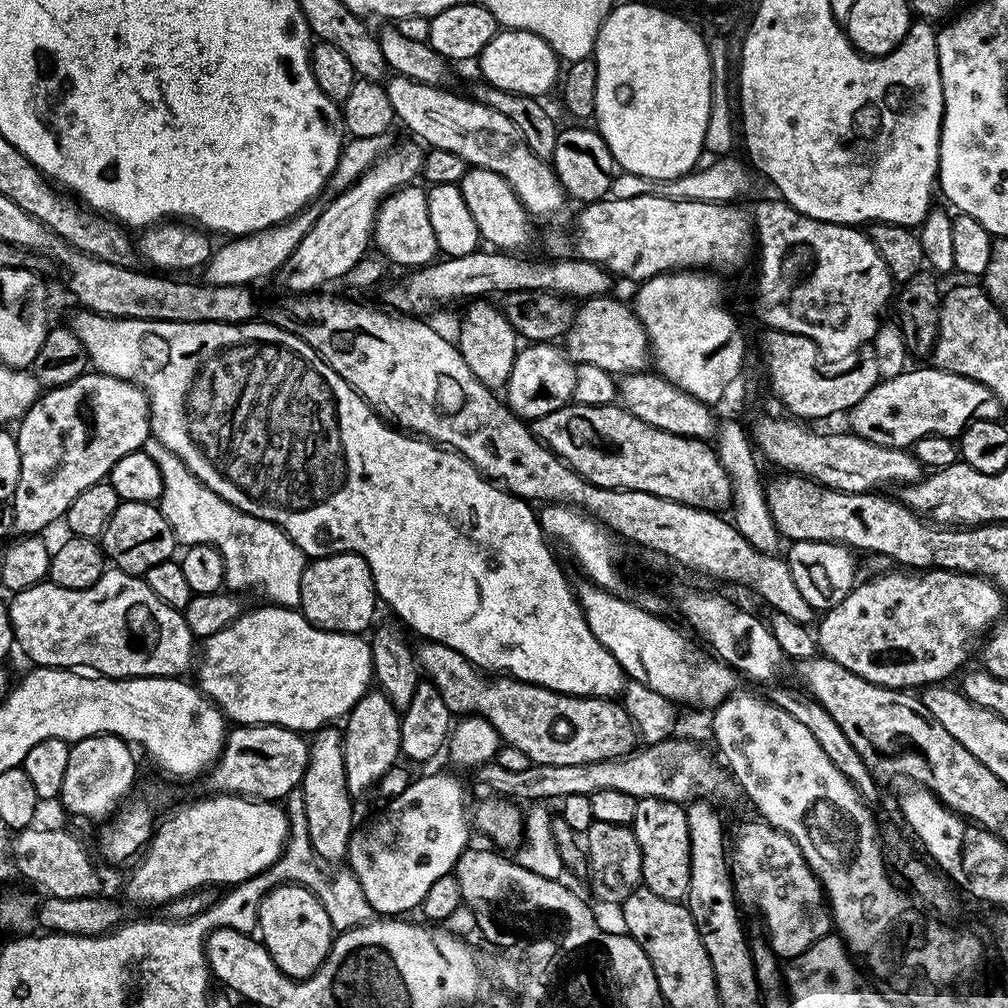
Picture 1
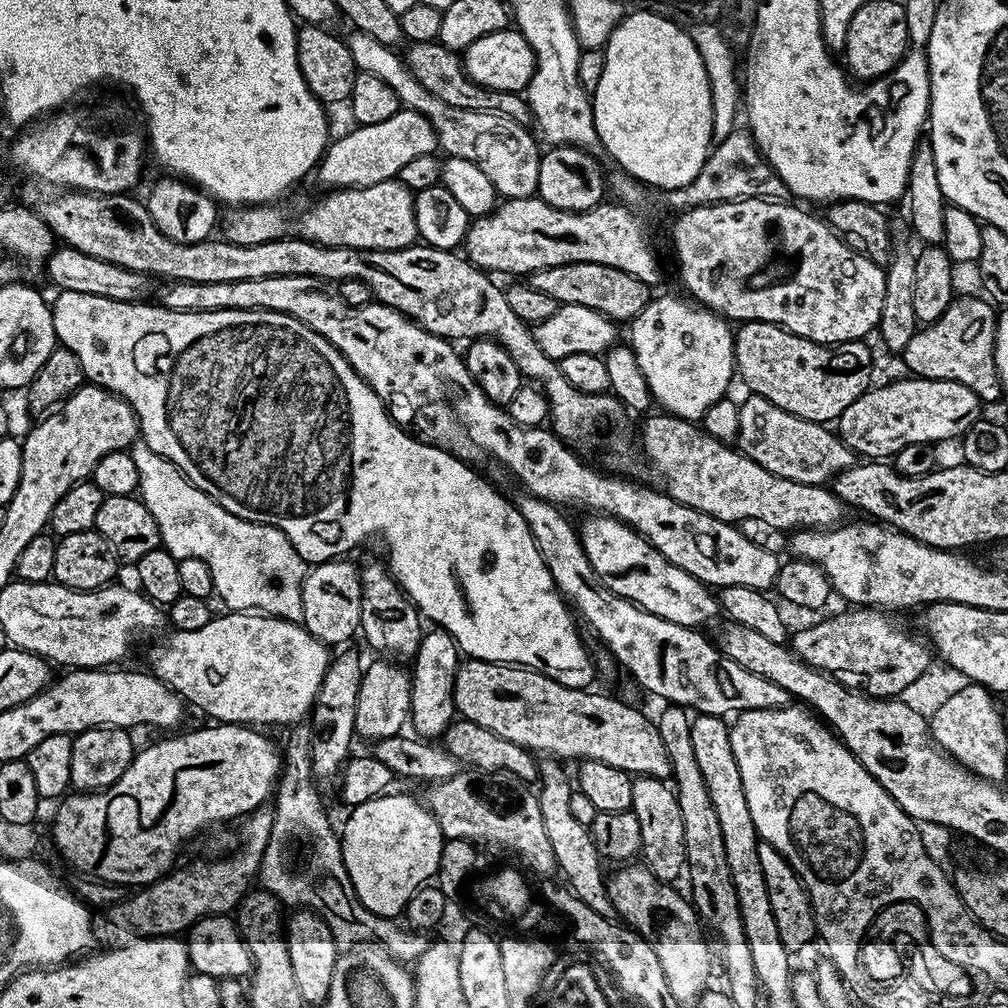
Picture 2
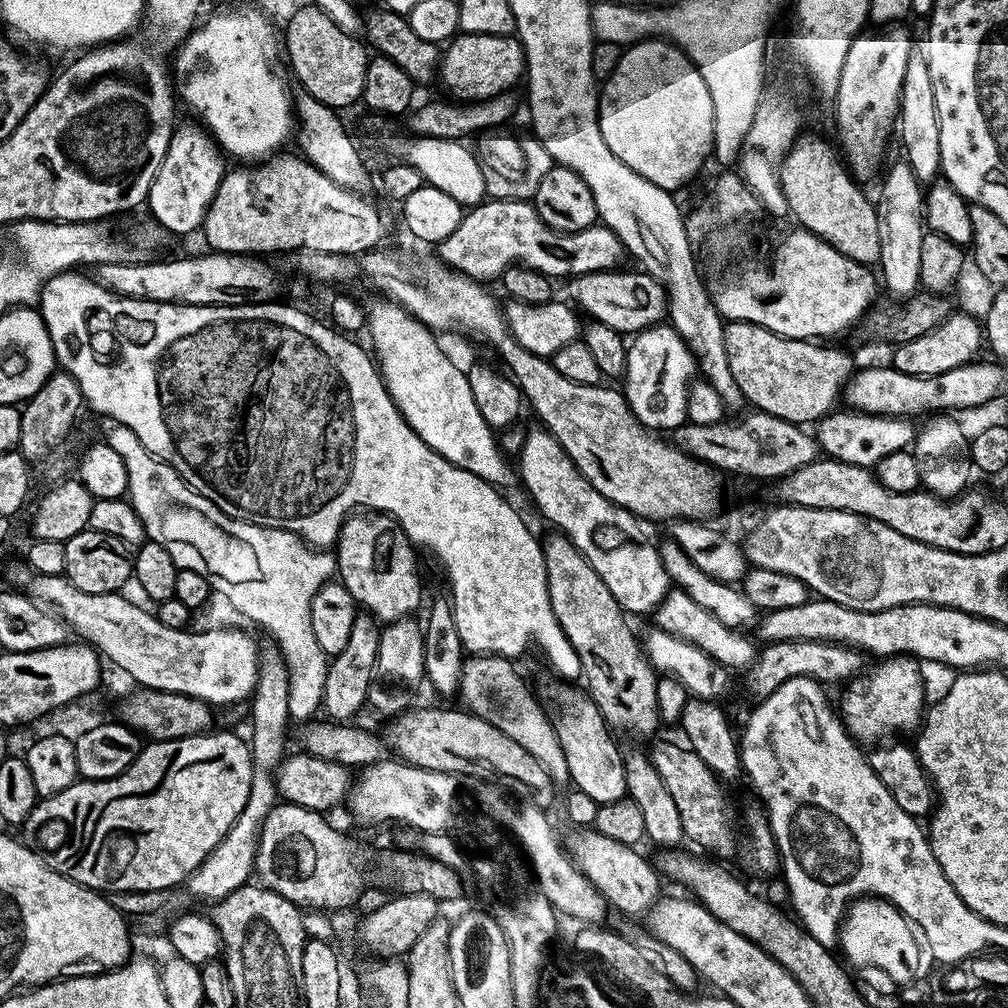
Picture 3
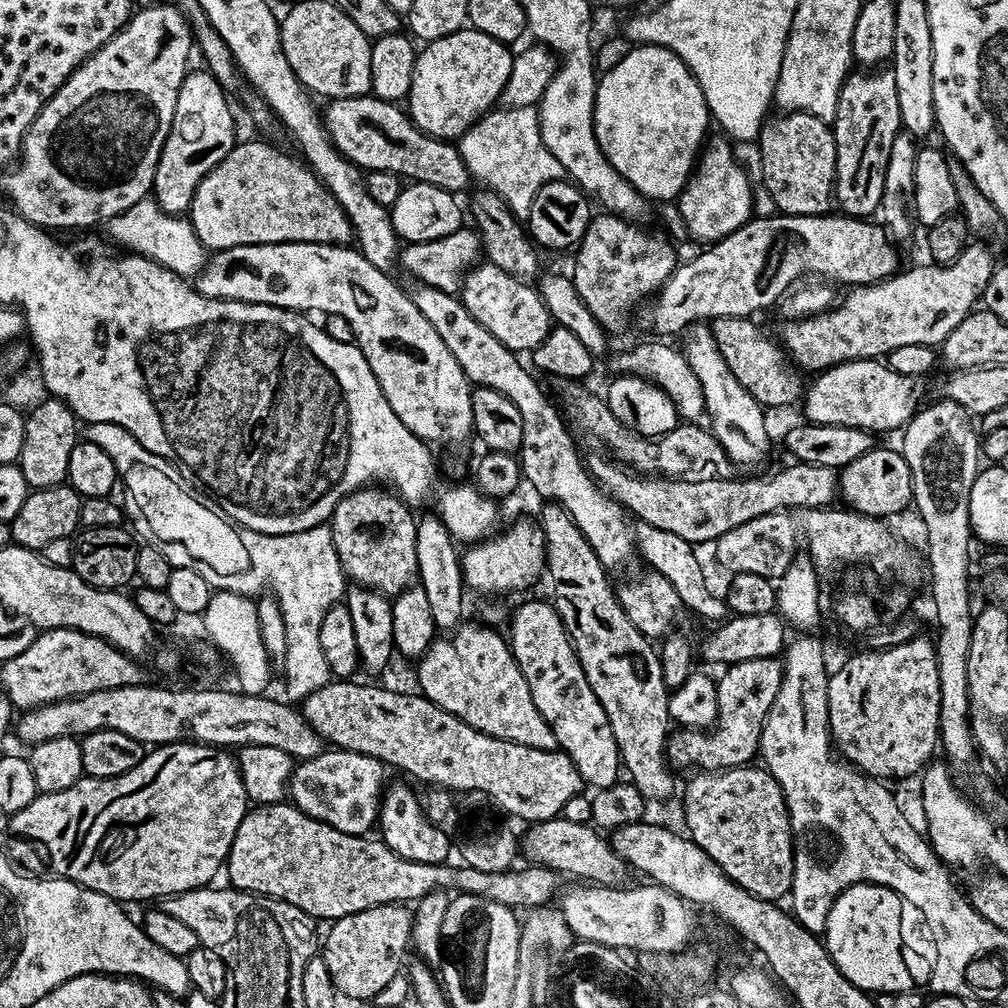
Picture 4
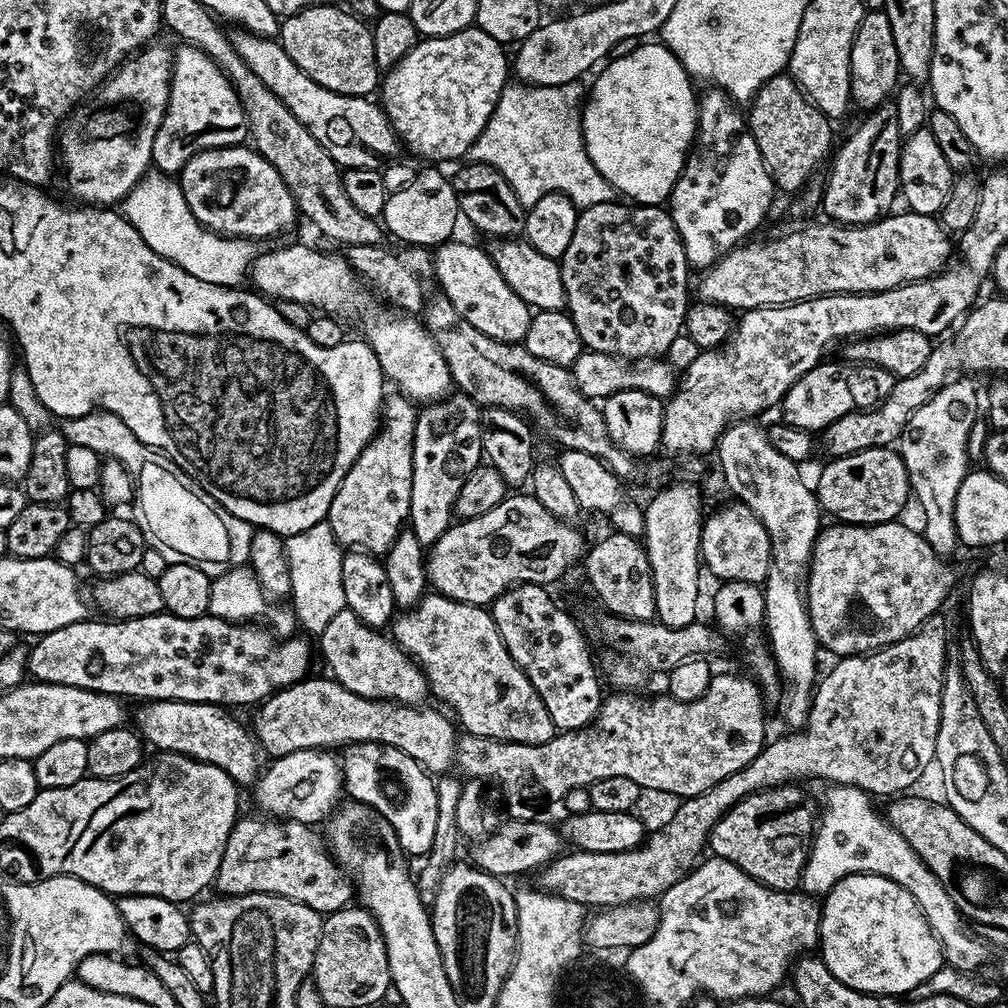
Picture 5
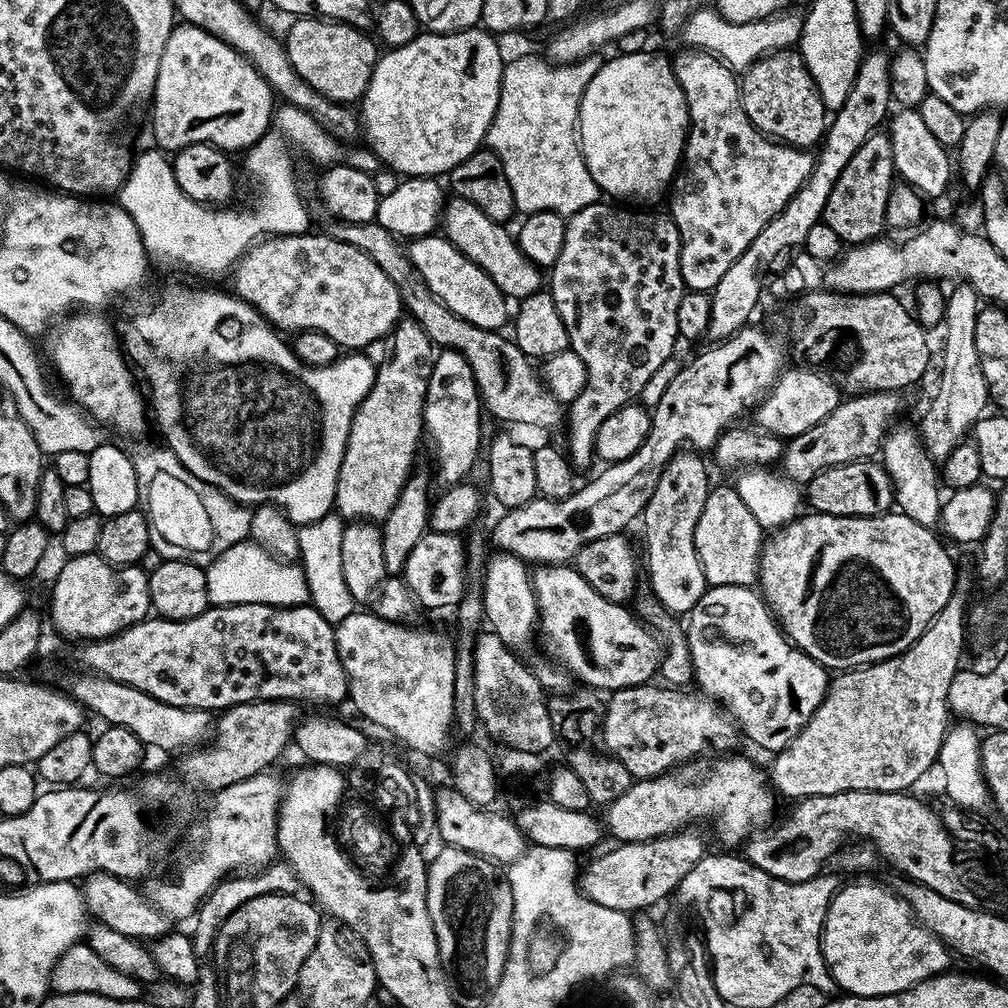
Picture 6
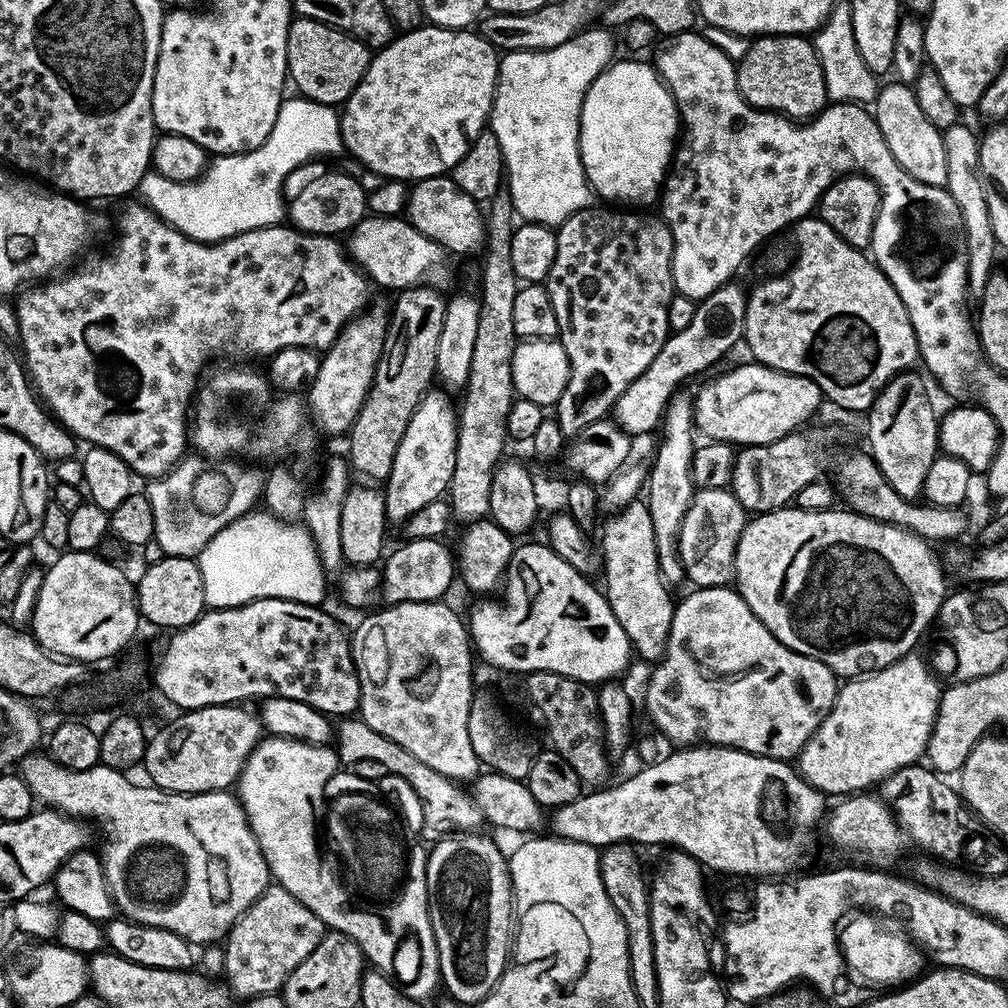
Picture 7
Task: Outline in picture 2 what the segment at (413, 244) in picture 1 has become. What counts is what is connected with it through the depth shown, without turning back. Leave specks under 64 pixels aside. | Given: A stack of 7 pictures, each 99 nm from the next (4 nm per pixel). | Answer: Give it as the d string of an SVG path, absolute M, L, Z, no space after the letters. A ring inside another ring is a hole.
M393 178L369 188L341 188L329 191L308 213L298 229L305 240L314 240L325 248L369 248L398 250L417 243L418 233L414 194Z

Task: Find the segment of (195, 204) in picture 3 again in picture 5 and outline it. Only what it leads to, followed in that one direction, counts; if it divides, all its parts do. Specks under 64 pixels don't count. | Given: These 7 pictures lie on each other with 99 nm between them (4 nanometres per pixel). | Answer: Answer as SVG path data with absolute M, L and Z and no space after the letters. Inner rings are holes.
M181 43L179 47L172 57L168 105L152 151L152 164L169 174L179 174L186 162L202 150L240 146L248 136L248 119L228 75L193 44Z

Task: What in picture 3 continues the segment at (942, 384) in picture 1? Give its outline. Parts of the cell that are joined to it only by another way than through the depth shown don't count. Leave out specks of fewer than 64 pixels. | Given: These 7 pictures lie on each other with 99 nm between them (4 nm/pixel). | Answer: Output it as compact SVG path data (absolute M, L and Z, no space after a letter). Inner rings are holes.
M833 410L823 416L815 425L814 435L820 451L829 460L850 462L854 466L875 469L886 454L903 452L915 441L917 425L911 419L902 416L875 416L869 412L855 410Z

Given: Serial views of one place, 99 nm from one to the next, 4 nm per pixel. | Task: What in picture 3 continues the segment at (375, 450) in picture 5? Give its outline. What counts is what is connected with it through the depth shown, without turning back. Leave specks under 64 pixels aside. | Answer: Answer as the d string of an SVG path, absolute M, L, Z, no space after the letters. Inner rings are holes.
M371 510L349 516L340 528L340 537L334 545L334 555L339 583L344 584L346 590L350 590L353 601L381 625L387 626L396 620L407 620L415 613L412 611L420 604L420 576L416 573L418 552L393 516L387 512Z

